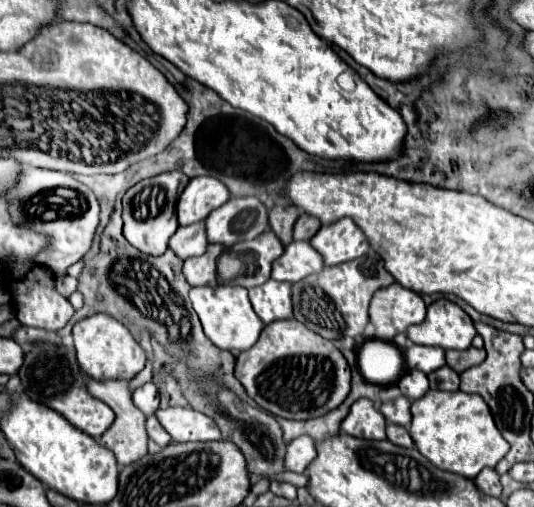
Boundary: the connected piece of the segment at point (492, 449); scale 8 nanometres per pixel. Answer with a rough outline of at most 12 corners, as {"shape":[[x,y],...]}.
{"shape":[[428,391],[412,403],[416,449],[474,479],[510,447],[484,399]]}

